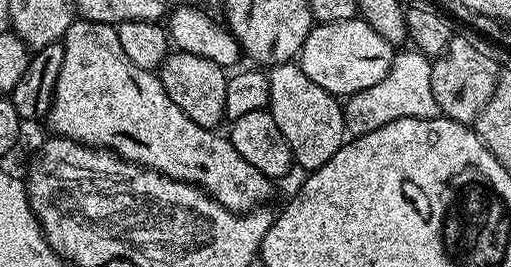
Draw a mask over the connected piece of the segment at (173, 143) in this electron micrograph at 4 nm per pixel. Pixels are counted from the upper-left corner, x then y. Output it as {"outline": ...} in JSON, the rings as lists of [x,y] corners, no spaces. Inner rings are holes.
{"outline":[[[75,19],[66,31],[63,71],[47,118],[52,132],[69,141],[107,149],[124,161],[154,169],[166,177],[195,185],[225,209],[238,215],[251,213],[266,204],[274,182],[263,171],[251,167],[228,136],[199,127],[167,95],[154,70],[135,67],[127,59],[116,28],[107,23]]]}

